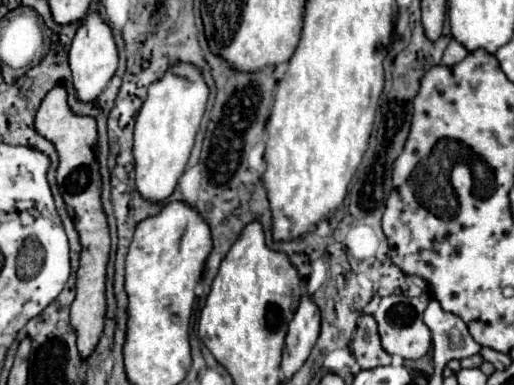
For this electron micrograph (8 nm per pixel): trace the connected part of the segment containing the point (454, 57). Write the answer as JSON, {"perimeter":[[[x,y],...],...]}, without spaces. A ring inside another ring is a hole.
{"perimeter":[[[451,39],[451,43],[449,43],[449,47],[447,47],[447,51],[445,51],[445,55],[443,55],[443,61],[441,61],[441,65],[455,65],[455,63],[459,63],[461,59],[465,59],[465,55],[467,55],[469,51],[459,43],[459,41],[455,41],[455,39]]]}

